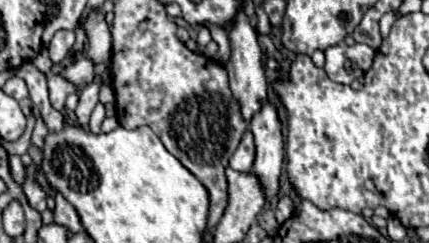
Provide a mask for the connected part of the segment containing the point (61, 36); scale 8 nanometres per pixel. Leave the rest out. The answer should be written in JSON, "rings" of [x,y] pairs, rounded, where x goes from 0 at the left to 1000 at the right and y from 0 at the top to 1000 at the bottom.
{"rings":[[[133,128],[114,177],[114,235],[124,259],[147,251],[175,177],[170,128]]]}

